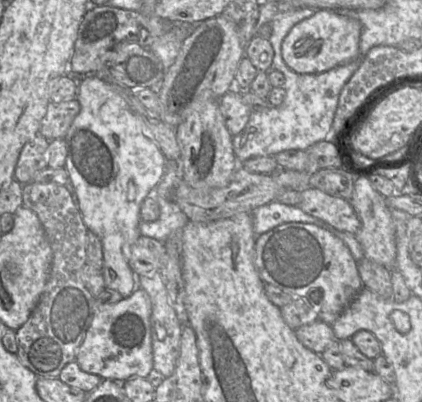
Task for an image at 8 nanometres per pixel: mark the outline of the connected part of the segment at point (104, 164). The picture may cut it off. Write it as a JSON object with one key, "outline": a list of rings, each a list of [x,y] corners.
{"outline":[[[96,74],[79,80],[75,98],[80,104],[80,111],[64,137],[67,147],[64,167],[77,194],[84,224],[101,240],[105,288],[115,290],[126,298],[137,288],[137,275],[130,268],[128,258],[131,245],[141,236],[140,207],[145,198],[153,195],[162,180],[167,160],[153,141],[153,135],[144,121],[116,90]]]}

